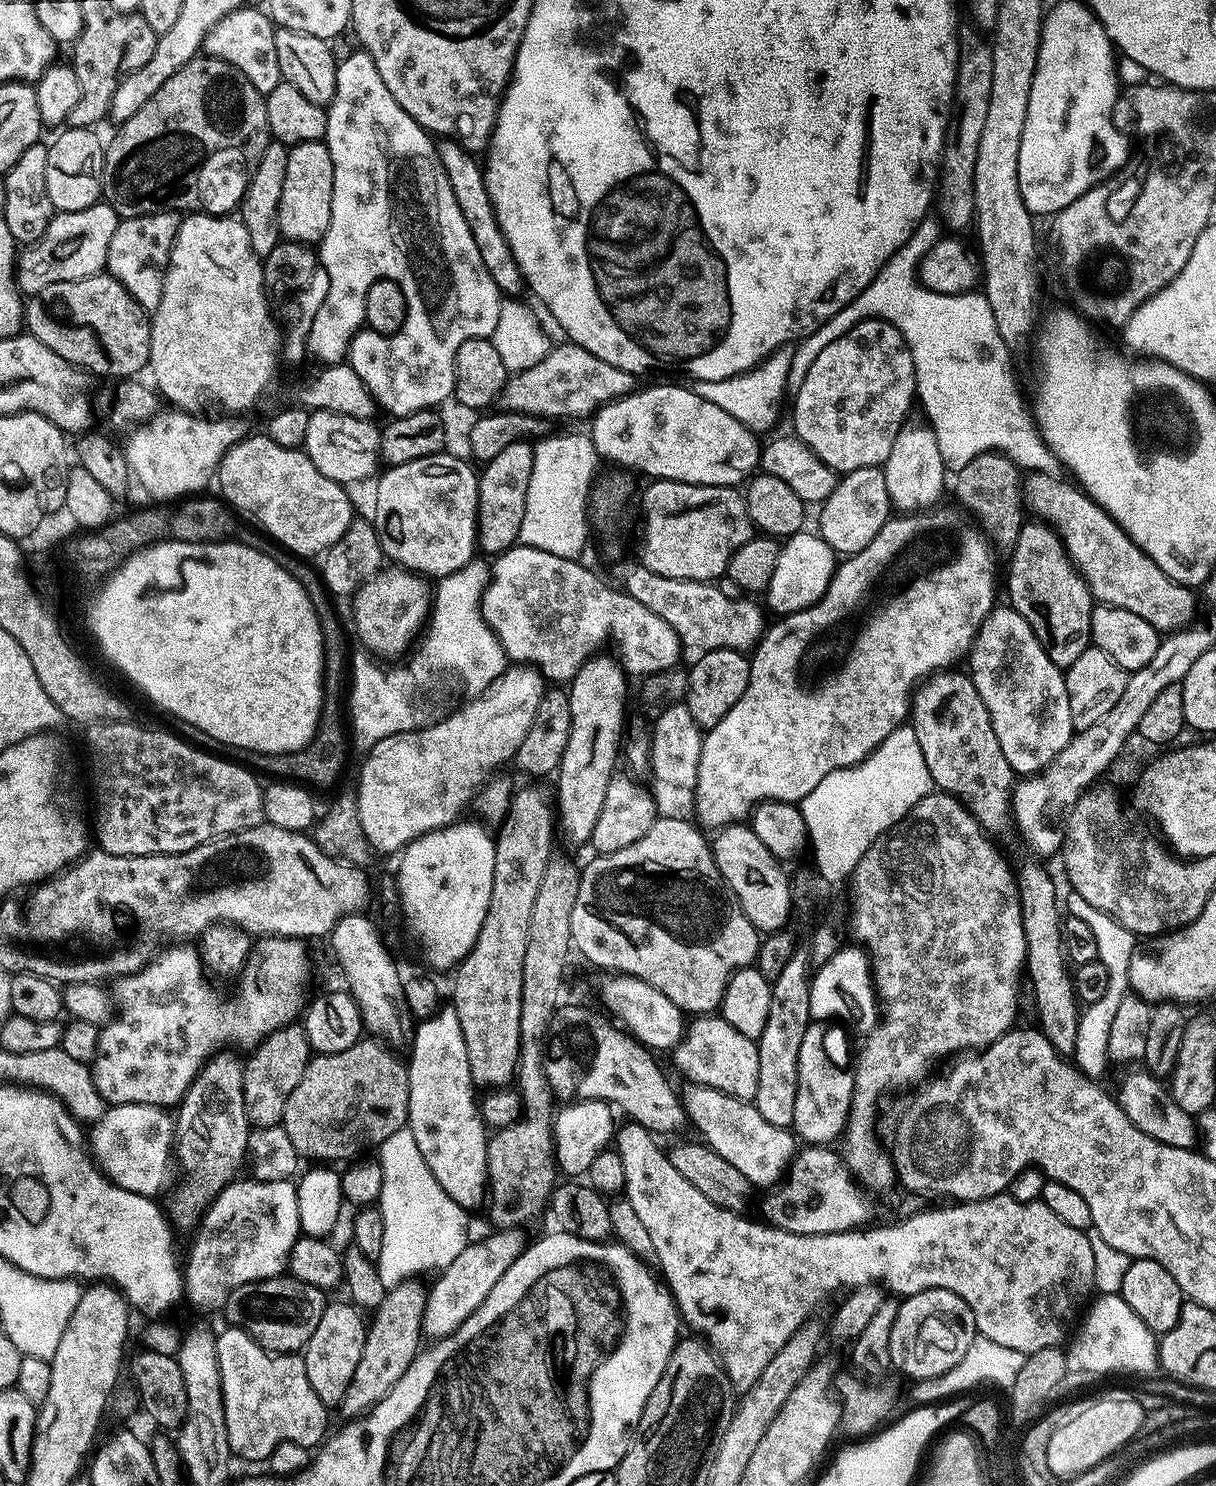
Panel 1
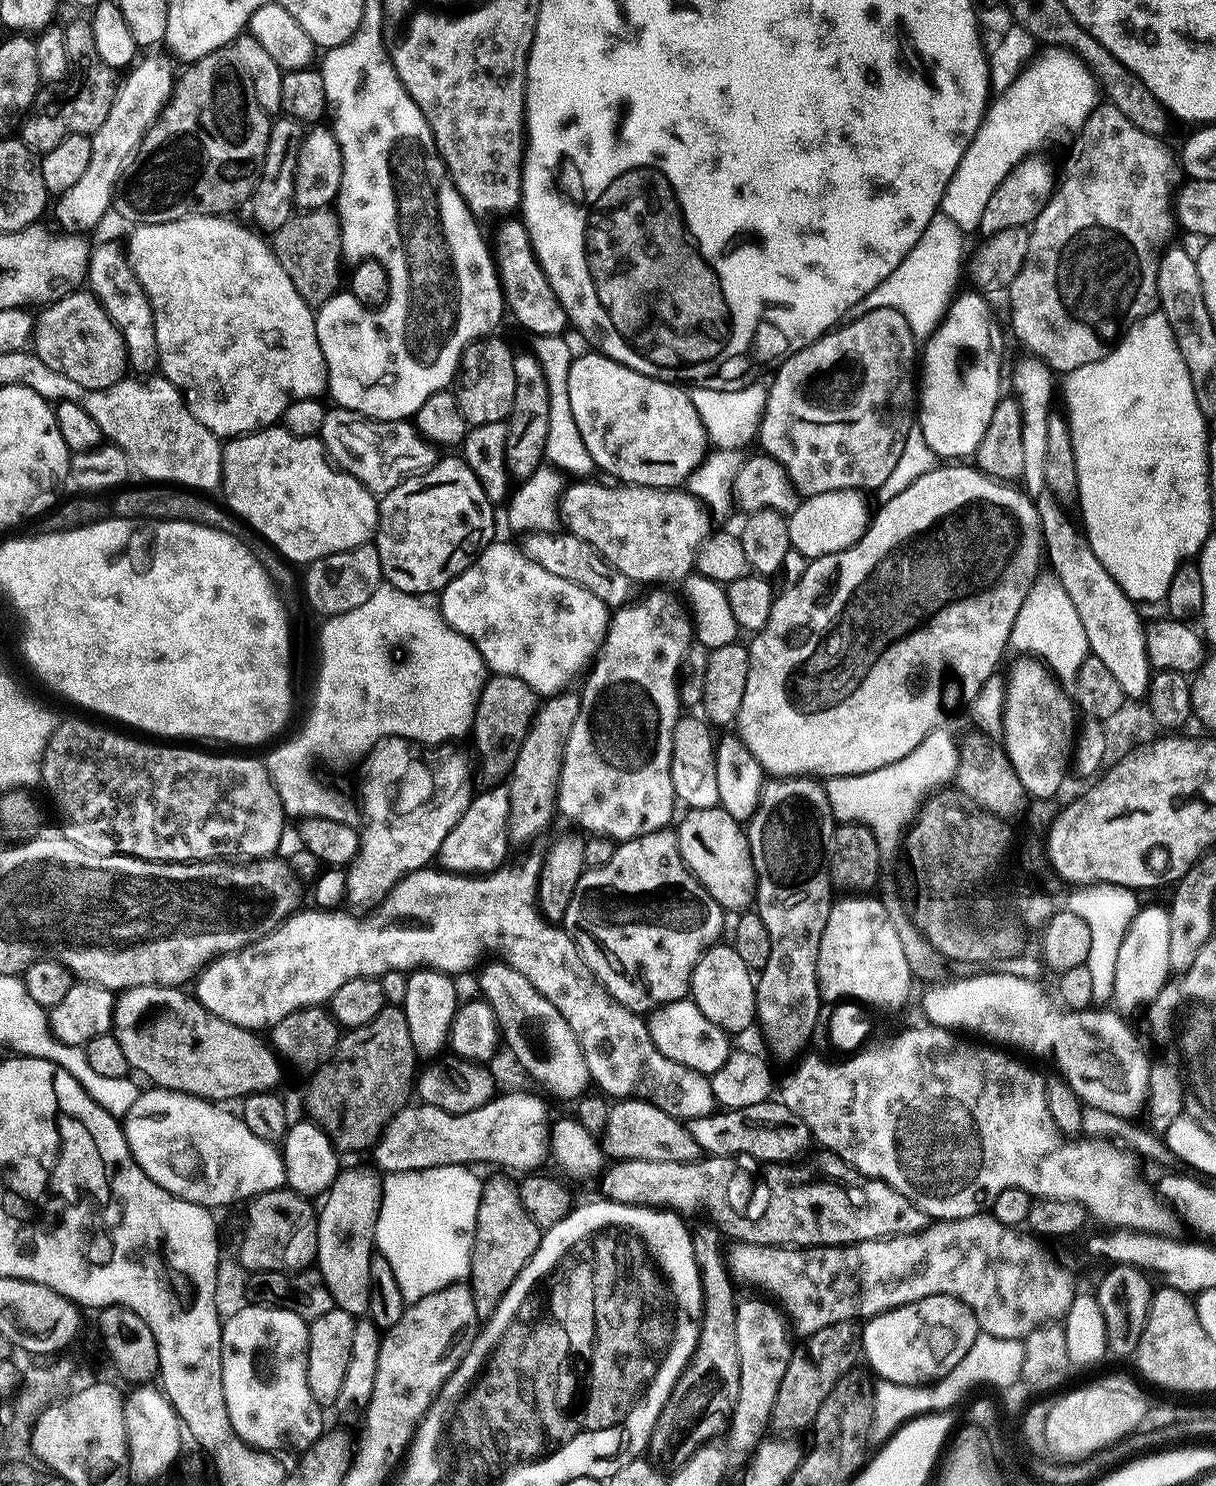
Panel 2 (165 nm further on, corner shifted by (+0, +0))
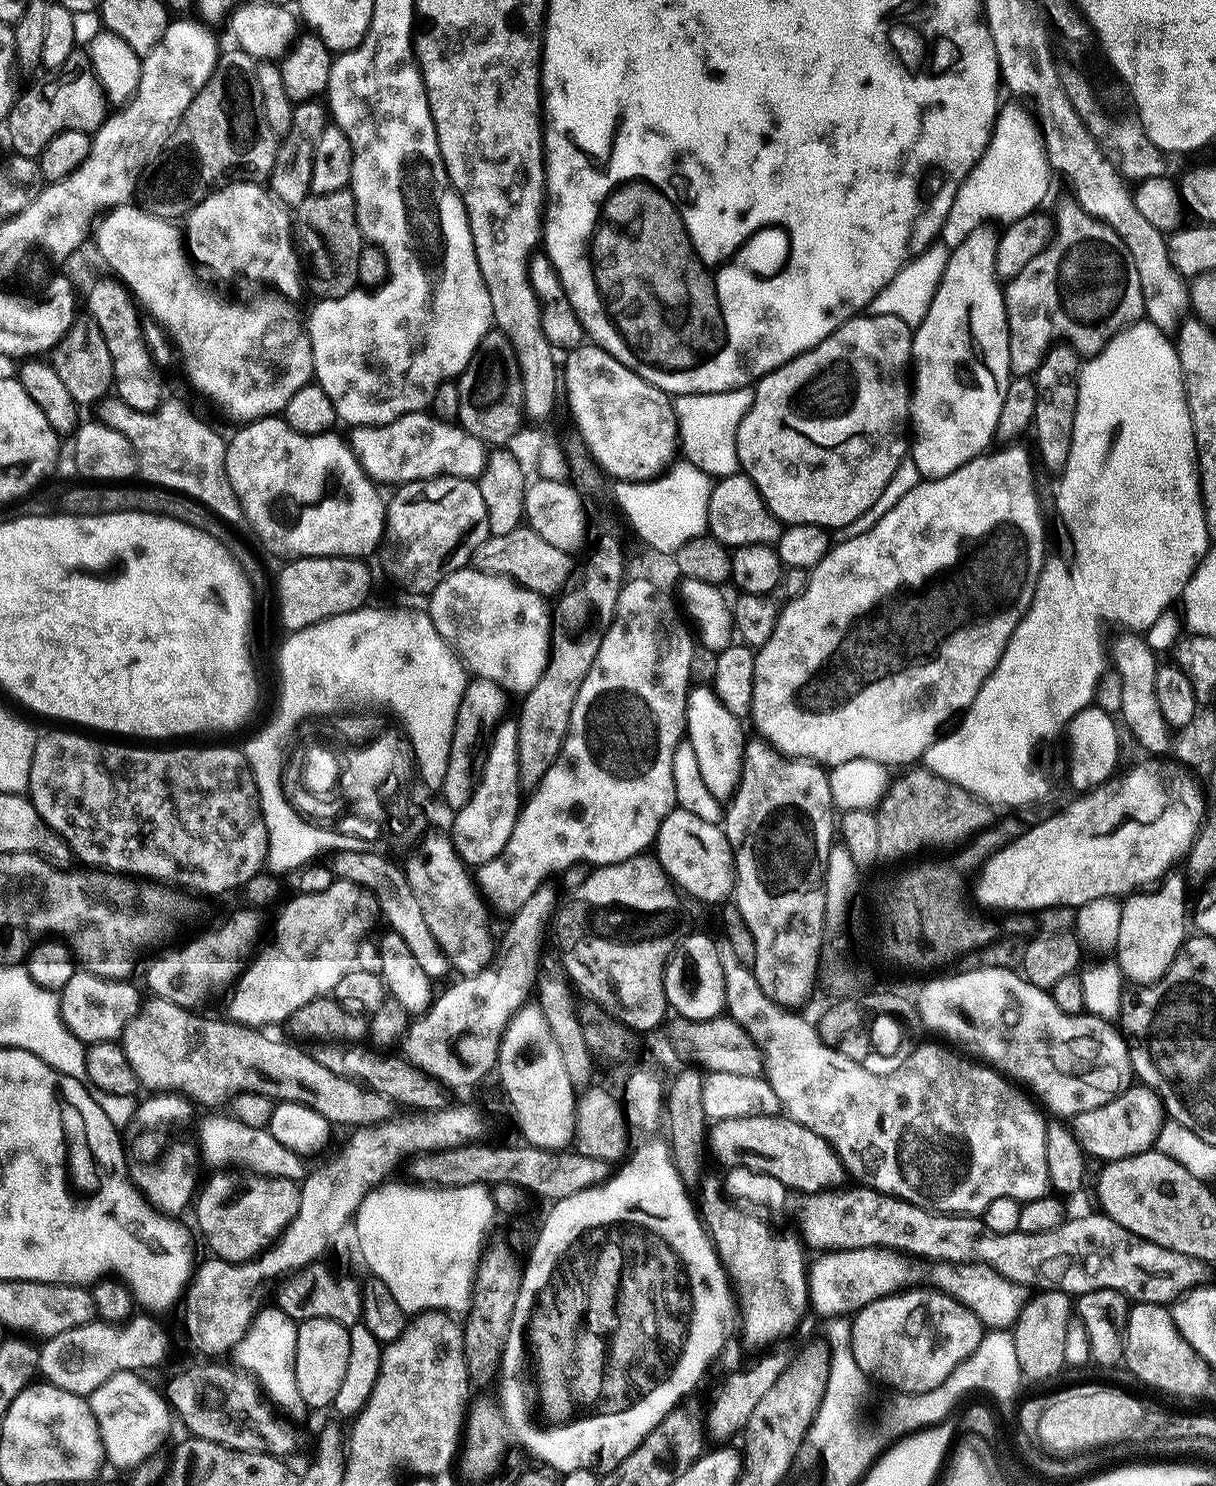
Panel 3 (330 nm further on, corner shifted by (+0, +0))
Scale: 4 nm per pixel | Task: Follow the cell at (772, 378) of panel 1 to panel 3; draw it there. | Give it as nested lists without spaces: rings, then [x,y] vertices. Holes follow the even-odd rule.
[[[746,387],[729,392],[675,397],[678,448],[683,459],[700,467],[711,478],[737,475],[740,463],[736,457],[736,431],[746,410],[752,405],[752,394],[753,389]]]

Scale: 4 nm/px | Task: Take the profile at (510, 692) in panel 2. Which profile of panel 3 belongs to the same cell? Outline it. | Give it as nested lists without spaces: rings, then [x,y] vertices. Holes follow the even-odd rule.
[[[481,676],[469,679],[462,694],[462,702],[458,702],[458,714],[454,718],[454,738],[450,742],[450,760],[439,790],[439,795],[444,796],[445,802],[450,806],[449,809],[455,810],[470,802],[476,789],[476,782],[480,779],[480,772],[484,769],[488,741],[505,715],[504,706],[508,700],[509,695],[494,682]]]

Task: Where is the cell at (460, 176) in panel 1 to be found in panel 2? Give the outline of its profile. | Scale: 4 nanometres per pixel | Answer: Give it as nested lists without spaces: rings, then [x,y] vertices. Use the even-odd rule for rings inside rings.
[[[504,218],[494,240],[494,259],[496,271],[500,277],[500,287],[504,290],[504,302],[507,311],[528,331],[535,336],[559,336],[569,327],[568,315],[558,302],[542,266],[532,249],[528,231],[523,219]]]

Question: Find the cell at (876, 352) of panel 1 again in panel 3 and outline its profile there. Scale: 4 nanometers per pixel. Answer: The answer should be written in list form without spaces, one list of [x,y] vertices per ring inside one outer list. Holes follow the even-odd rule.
[[[861,314],[853,316],[842,326],[838,326],[838,330],[834,330],[822,342],[818,342],[818,346],[814,346],[810,350],[806,350],[800,356],[795,356],[790,362],[786,362],[782,366],[778,366],[774,371],[767,372],[765,376],[755,381],[754,391],[752,394],[752,405],[746,410],[742,418],[738,430],[736,431],[736,457],[740,463],[739,471],[743,475],[748,476],[754,482],[754,486],[760,492],[766,506],[773,512],[780,521],[781,525],[791,526],[795,524],[807,524],[823,530],[835,530],[842,526],[850,526],[850,522],[854,522],[854,518],[858,518],[858,514],[866,514],[866,510],[870,510],[870,506],[874,506],[874,501],[882,494],[882,490],[886,490],[886,482],[890,482],[890,478],[894,474],[894,470],[898,470],[898,466],[909,455],[910,452],[910,365],[912,364],[912,337],[913,329],[908,327],[906,322],[894,316],[874,316],[871,314]]]

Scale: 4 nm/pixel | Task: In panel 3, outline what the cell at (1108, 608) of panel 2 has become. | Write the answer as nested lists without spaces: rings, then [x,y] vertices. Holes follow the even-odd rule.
[[[1120,634],[1116,645],[1111,645],[1110,660],[1114,663],[1114,671],[1122,678],[1122,706],[1118,713],[1119,719],[1124,719],[1123,727],[1148,751],[1152,758],[1164,758],[1172,748],[1173,729],[1169,728],[1166,718],[1162,718],[1162,710],[1158,707],[1158,697],[1154,694],[1154,674],[1158,667],[1157,653],[1152,651],[1151,644],[1140,634]]]

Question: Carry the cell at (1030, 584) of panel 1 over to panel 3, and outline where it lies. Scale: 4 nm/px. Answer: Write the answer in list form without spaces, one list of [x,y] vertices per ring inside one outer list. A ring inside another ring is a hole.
[[[1067,342],[1053,343],[1042,362],[1036,367],[1034,379],[1037,388],[1037,406],[1034,408],[1031,431],[1036,431],[1035,455],[1055,470],[1063,469],[1070,458],[1070,446],[1074,438],[1074,414],[1078,410],[1078,386],[1082,357]]]

